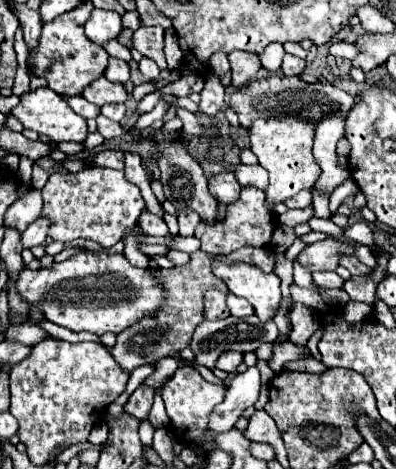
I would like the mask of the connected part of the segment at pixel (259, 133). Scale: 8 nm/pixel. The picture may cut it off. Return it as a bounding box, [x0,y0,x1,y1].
[252,117,320,213]

